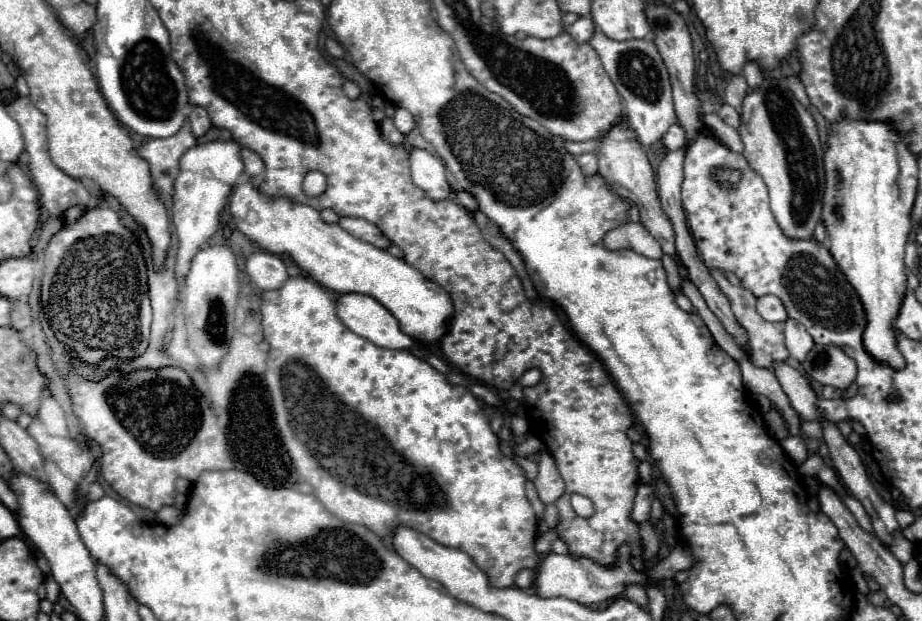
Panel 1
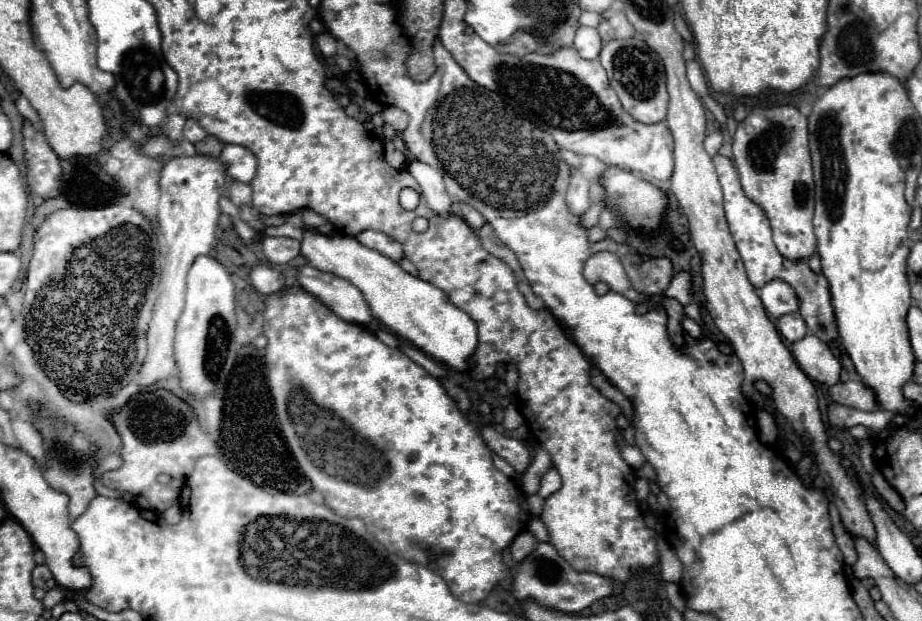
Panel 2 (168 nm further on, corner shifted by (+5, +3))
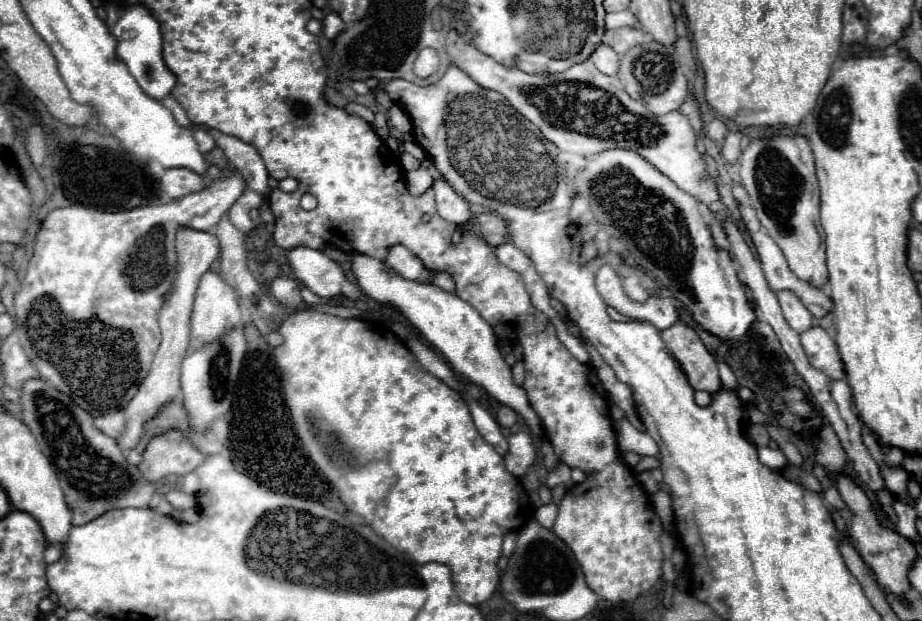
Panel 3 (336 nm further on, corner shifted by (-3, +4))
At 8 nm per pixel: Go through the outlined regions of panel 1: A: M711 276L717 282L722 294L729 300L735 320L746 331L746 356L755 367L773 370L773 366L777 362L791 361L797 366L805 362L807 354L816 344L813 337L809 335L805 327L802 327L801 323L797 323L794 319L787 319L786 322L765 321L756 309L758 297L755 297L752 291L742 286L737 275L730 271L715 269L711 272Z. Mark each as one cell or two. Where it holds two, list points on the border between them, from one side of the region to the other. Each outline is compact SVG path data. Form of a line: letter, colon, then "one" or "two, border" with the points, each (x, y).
A: two, border (784, 322), (784, 342), (790, 360)

